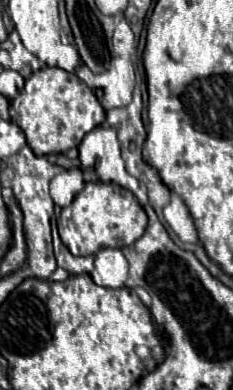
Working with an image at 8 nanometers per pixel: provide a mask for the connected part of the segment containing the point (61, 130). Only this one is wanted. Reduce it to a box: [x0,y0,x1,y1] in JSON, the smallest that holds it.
[16,67,104,155]

